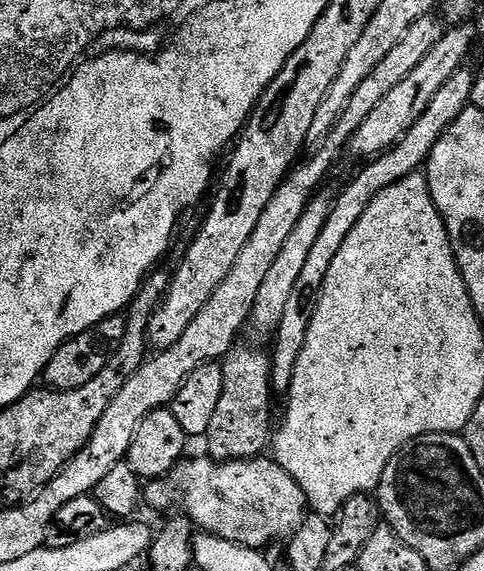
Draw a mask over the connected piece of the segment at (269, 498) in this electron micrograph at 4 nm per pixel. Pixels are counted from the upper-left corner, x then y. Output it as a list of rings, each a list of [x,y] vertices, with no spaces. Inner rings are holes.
[[[189,458],[183,459],[181,463],[175,465],[169,472],[169,475],[162,477],[161,479],[151,479],[144,488],[144,500],[145,503],[150,503],[154,508],[170,508],[173,504],[182,504],[182,508],[185,515],[188,517],[191,524],[194,525],[195,529],[211,532],[216,534],[220,538],[228,538],[228,542],[240,542],[244,546],[252,546],[253,548],[265,549],[266,544],[270,544],[273,540],[278,540],[289,537],[293,533],[294,529],[302,523],[304,517],[308,512],[308,505],[306,503],[306,495],[304,490],[300,490],[300,486],[292,478],[292,474],[288,474],[280,465],[277,460],[273,458],[255,458],[252,460],[223,460],[221,462],[213,458],[205,458],[206,460],[188,460]]]

